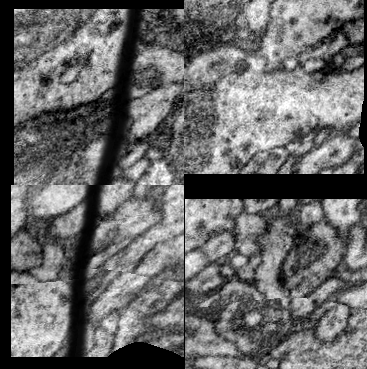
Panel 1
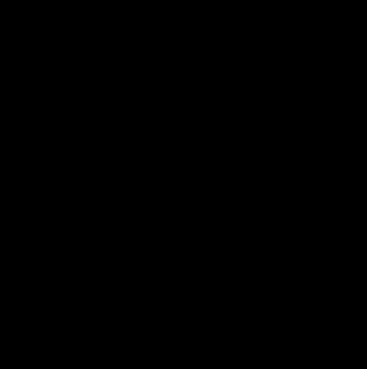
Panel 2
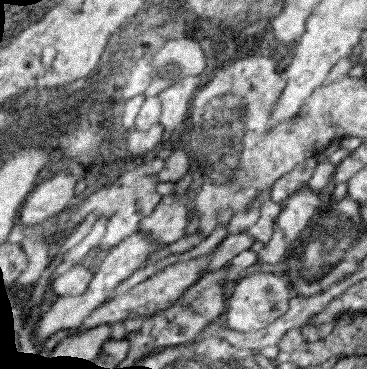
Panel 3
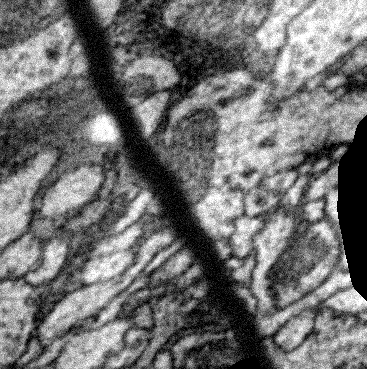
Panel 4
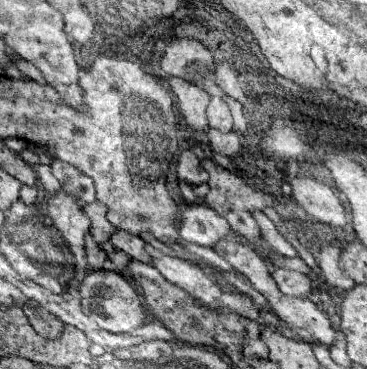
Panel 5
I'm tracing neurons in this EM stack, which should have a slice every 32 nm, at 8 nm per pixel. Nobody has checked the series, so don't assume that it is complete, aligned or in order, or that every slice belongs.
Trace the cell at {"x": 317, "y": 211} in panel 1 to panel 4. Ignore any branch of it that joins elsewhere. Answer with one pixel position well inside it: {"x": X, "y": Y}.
{"x": 314, "y": 211}

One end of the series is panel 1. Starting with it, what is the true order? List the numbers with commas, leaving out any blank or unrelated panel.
1, 4, 5, 3

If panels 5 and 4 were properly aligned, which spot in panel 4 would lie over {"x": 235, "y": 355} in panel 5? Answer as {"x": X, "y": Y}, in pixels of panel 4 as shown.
{"x": 164, "y": 338}

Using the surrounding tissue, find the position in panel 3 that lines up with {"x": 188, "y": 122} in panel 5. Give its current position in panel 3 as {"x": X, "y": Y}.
{"x": 178, "y": 122}

